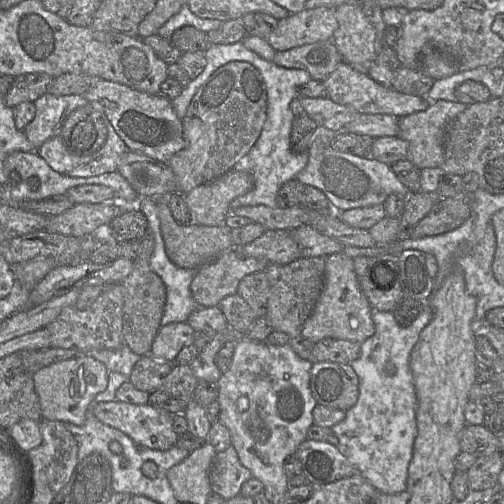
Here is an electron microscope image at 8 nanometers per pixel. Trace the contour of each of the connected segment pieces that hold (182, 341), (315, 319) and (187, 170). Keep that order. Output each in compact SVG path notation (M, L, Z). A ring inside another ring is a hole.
M174 322L162 327L156 336L150 355L174 363L179 352L194 342L194 329L187 322Z
M342 252L327 256L324 287L305 322L301 335L314 344L325 338L362 343L375 332L373 308L361 290L354 270L354 260Z
M244 61L218 68L193 96L183 118L185 147L167 163L176 175L178 192L187 194L233 169L258 140L267 113L267 90L258 69Z

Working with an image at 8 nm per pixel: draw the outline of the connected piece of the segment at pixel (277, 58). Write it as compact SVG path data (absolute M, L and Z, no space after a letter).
M332 38L295 47L283 52L276 52L272 62L284 68L305 70L313 80L324 81L343 61Z

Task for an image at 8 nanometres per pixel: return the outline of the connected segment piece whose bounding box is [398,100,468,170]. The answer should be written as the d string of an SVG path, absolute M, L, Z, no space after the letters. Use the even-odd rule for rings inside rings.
M438 100L431 102L430 106L420 112L399 118L398 136L409 145L407 160L411 161L420 170L440 167L444 160L444 131L447 124L458 114L462 113L468 105Z

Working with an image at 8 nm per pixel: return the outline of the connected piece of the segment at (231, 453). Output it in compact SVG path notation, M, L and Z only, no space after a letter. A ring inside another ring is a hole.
M232 445L215 454L210 468L210 486L225 500L240 494L243 483L252 477L251 471L241 464Z

